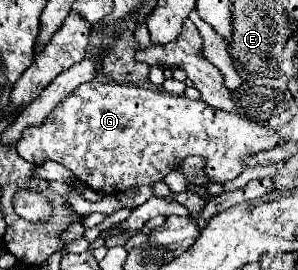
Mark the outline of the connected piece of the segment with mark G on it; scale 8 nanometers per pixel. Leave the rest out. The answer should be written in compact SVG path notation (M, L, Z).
M86 82L80 84L38 128L28 128L16 146L16 152L32 164L42 160L56 160L64 164L80 182L92 190L118 194L132 186L154 184L174 170L174 164L186 160L186 156L202 156L206 160L204 174L210 182L234 180L242 168L244 158L258 152L276 148L282 136L268 122L254 122L234 112L212 108L202 100L190 100L186 96L172 96L168 92L154 92L144 86L116 84L116 82Z

